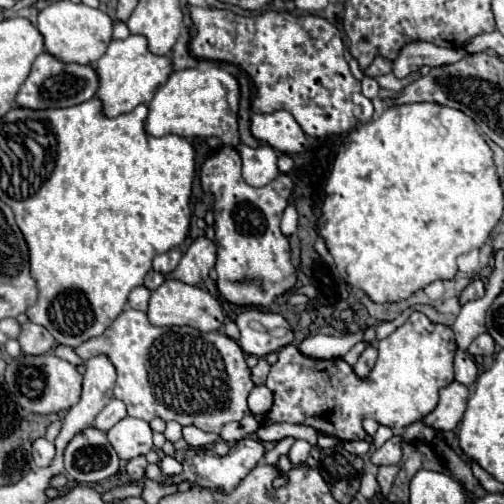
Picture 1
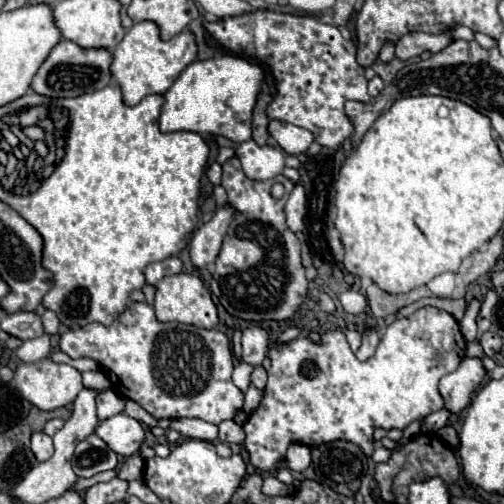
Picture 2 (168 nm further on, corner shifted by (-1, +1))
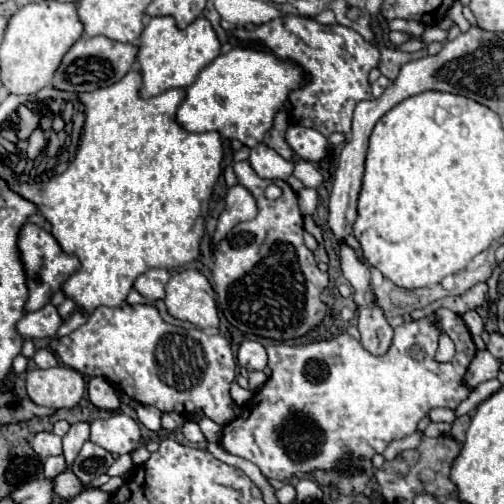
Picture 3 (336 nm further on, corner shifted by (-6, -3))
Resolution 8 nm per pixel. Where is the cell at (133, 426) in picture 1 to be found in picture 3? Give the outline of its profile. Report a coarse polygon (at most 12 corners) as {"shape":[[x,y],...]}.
{"shape":[[127,414],[91,422],[91,442],[111,454],[139,448],[139,424]]}

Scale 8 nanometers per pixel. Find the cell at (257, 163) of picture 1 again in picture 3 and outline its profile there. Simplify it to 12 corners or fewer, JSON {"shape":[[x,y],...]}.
{"shape":[[265,144],[251,148],[249,164],[265,180],[287,180],[293,162]]}

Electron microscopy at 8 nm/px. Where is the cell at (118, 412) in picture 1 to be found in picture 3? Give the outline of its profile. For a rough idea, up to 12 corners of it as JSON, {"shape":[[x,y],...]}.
{"shape":[[91,378],[89,400],[101,408],[119,410],[119,398],[107,378]]}

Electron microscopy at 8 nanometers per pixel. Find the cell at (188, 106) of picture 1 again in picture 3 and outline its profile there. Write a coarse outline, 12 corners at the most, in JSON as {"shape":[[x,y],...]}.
{"shape":[[233,48],[185,90],[177,122],[253,148],[303,70]]}

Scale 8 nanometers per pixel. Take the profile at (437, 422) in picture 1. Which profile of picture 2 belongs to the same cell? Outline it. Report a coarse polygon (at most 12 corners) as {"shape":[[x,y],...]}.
{"shape":[[480,358],[440,380],[440,394],[454,414],[464,410],[486,370]]}

